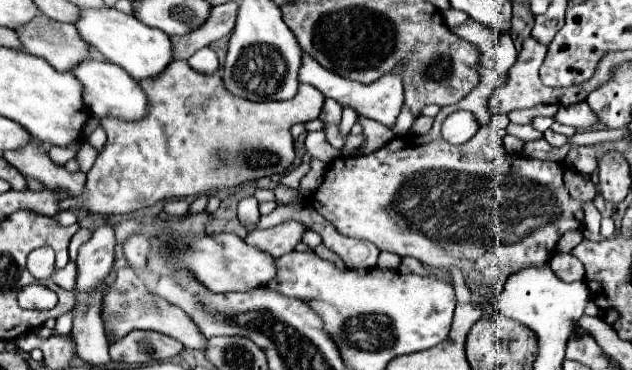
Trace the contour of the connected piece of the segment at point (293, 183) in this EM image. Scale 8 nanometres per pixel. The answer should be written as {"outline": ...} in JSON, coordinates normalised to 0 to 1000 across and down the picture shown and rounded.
{"outline":[[[476,438],[467,459],[460,459],[457,470],[451,470],[451,476],[445,481],[445,497],[454,503],[454,508],[473,514],[473,492],[476,492],[476,481],[483,476],[483,465],[489,465],[489,438]]]}

